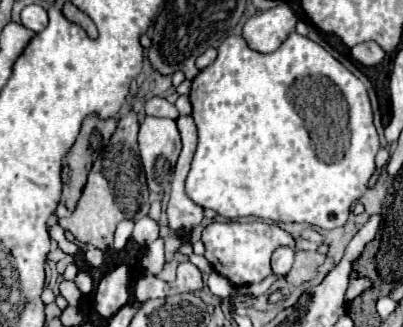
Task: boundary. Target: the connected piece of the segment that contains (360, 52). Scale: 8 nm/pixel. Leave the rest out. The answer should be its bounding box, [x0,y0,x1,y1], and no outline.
[352,41,384,67]

